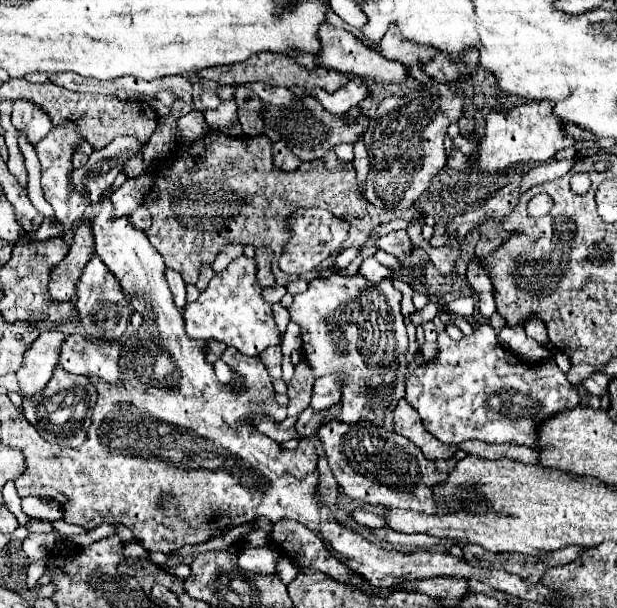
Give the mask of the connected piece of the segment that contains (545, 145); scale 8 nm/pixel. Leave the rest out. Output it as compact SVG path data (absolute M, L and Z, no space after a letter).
M533 101L513 107L511 111L491 111L485 119L485 139L479 143L481 155L477 159L477 167L481 171L495 173L513 163L545 163L553 159L559 149L571 147L581 141L567 137L567 133L563 133L563 125L563 119L553 115L551 101Z

